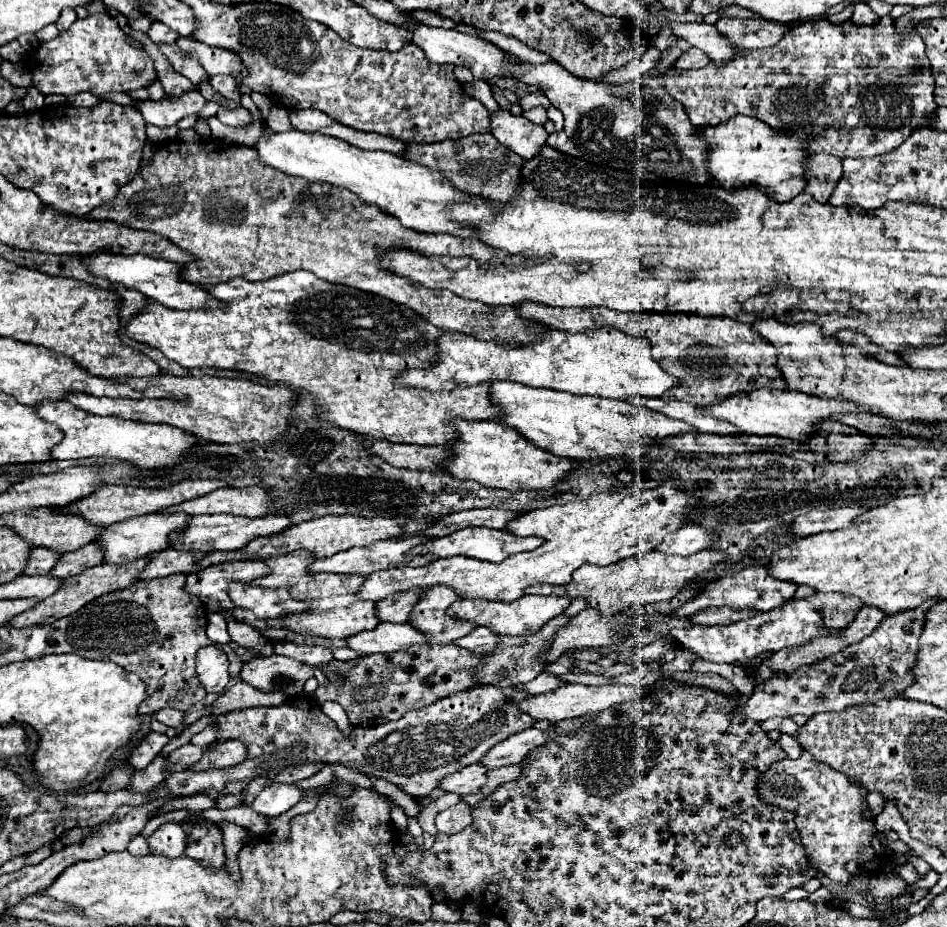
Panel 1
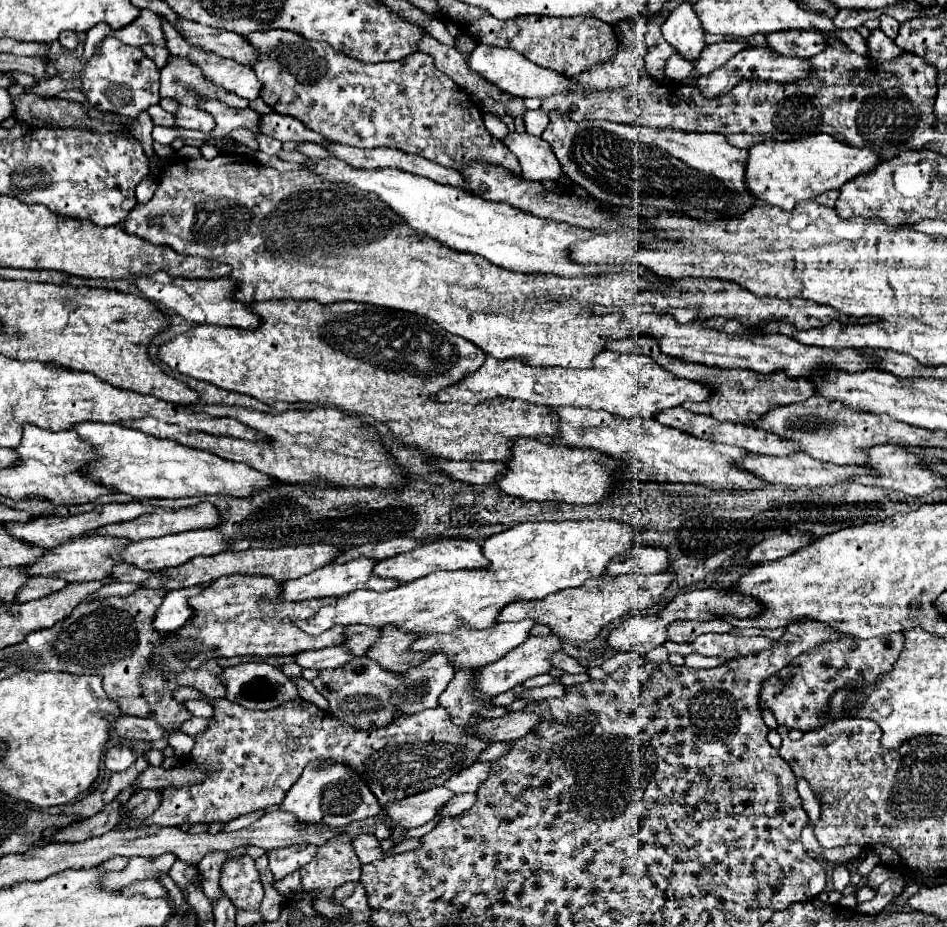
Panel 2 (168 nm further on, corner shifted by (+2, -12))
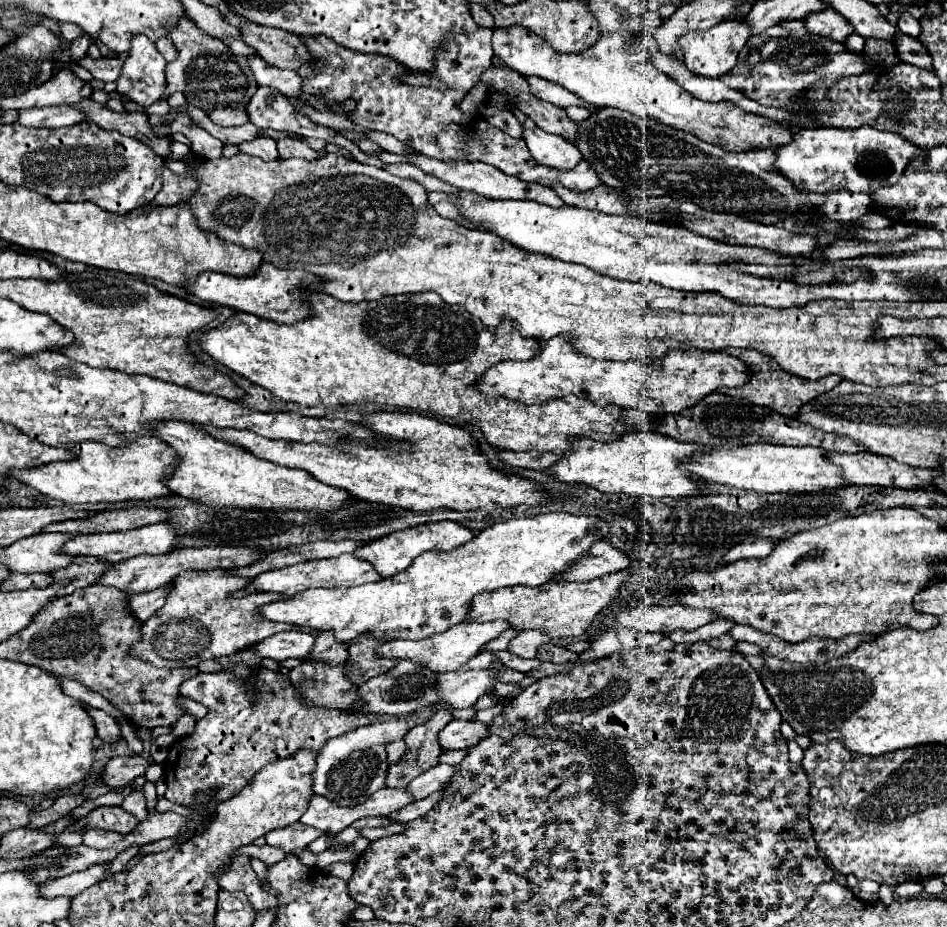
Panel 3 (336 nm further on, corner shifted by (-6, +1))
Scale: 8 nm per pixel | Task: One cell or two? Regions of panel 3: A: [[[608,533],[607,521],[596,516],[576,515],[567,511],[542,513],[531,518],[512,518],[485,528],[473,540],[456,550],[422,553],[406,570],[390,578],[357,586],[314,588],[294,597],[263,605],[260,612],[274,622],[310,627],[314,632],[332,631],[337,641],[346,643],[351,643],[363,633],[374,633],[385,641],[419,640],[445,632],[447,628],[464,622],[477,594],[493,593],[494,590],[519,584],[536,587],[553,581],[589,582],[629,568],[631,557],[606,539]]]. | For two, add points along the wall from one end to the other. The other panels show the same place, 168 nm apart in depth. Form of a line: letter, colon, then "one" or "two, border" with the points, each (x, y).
A: two, border (605, 539), (602, 538), (596, 542), (585, 556), (561, 577), (562, 580)

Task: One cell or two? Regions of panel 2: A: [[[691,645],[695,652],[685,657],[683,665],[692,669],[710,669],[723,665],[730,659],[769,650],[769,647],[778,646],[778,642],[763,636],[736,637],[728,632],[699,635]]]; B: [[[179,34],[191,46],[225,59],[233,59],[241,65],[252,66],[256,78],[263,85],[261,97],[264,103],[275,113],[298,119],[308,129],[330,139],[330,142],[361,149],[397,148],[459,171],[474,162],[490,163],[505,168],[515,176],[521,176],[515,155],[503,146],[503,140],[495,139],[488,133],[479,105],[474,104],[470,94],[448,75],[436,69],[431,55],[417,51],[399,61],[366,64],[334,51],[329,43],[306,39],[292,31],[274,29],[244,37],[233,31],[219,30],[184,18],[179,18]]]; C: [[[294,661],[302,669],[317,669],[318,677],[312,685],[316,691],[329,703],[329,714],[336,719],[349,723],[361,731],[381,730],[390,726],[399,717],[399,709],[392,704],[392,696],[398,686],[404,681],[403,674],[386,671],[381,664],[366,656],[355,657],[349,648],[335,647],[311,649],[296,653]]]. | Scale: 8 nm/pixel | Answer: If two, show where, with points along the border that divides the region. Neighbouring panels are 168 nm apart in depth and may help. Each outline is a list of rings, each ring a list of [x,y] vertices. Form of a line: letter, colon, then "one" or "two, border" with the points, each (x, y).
A: two, border (694, 652), (706, 655), (721, 655), (727, 661)
B: two, border (247, 37), (247, 40), (258, 53), (253, 65)
C: two, border (354, 658), (336, 668), (322, 668), (319, 671)

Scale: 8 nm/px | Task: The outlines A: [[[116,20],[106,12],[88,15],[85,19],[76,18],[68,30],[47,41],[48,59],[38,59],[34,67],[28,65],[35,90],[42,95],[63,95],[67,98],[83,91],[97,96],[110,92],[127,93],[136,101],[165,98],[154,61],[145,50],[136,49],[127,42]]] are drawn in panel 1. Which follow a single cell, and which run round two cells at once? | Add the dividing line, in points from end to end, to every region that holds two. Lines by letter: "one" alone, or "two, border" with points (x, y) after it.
A: two, border (156, 79), (145, 86), (126, 92)

